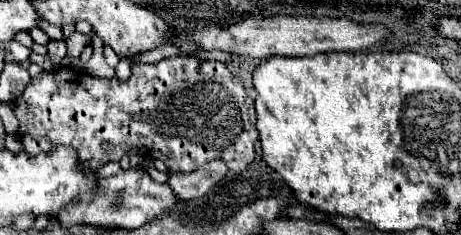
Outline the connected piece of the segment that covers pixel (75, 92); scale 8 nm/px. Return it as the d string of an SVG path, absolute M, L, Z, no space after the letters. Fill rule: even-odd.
M166 57L158 63L152 63L152 65L132 65L132 75L126 79L126 81L118 81L116 77L114 79L100 79L100 77L92 77L88 73L82 73L78 69L70 69L70 67L60 67L56 71L42 71L40 75L36 75L28 87L24 89L24 93L20 95L20 99L16 99L16 117L20 121L20 129L18 129L18 135L20 135L20 141L24 145L24 151L30 155L30 157L36 157L40 151L42 153L48 153L50 147L58 147L58 145L66 145L66 147L74 147L76 149L76 155L78 155L78 161L80 161L80 167L84 171L94 171L96 167L108 163L108 161L120 161L122 153L130 151L130 149L138 149L142 155L146 157L152 157L152 159L162 159L168 167L168 171L176 173L176 171L194 171L198 169L200 165L208 163L208 161L214 161L214 159L222 159L230 171L244 171L248 169L248 165L252 163L254 159L254 143L258 139L258 129L256 129L256 109L254 109L254 101L248 97L246 89L244 89L244 83L240 77L234 77L226 65L218 63L218 61L202 61L202 59L196 59L196 57ZM102 143L110 143L112 145L112 151L104 151L102 149Z

